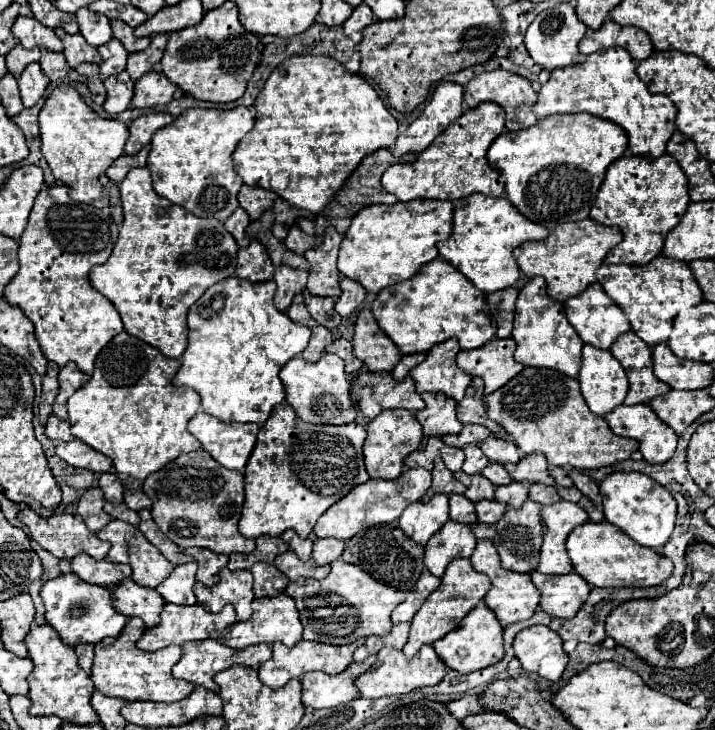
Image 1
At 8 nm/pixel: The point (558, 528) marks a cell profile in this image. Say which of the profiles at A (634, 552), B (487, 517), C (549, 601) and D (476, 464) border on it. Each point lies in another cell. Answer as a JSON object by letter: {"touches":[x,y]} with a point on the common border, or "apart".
{"A":{"touches":[565,544]},"B":"apart","C":{"touches":[554,574]},"D":"apart"}

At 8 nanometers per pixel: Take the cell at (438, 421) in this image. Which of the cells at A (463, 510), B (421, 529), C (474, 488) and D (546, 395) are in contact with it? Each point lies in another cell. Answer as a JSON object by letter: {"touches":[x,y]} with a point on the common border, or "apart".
{"A":"apart","B":"apart","C":"apart","D":"apart"}

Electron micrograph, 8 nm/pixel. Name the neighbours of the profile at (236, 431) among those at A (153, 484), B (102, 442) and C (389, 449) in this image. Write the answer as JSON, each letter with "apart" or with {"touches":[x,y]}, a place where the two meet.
{"A":{"touches":[220,463]},"B":{"touches":[190,432]},"C":"apart"}

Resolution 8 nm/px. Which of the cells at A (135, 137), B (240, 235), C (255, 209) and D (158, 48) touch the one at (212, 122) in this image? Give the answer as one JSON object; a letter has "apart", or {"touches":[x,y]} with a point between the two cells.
{"A":{"touches":[159,129]},"B":{"touches":[230,214]},"C":{"touches":[237,195]},"D":"apart"}

